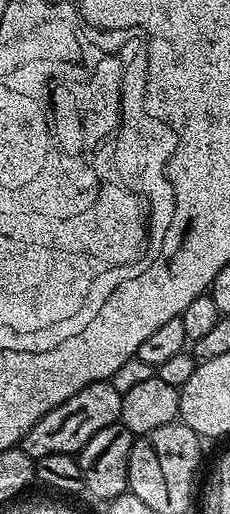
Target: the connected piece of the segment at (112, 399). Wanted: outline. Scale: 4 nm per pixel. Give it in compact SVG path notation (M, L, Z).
M110 382L94 383L81 389L69 401L49 409L45 417L41 417L29 429L21 444L23 451L33 460L49 457L53 453L75 455L101 429L120 422L122 394Z

